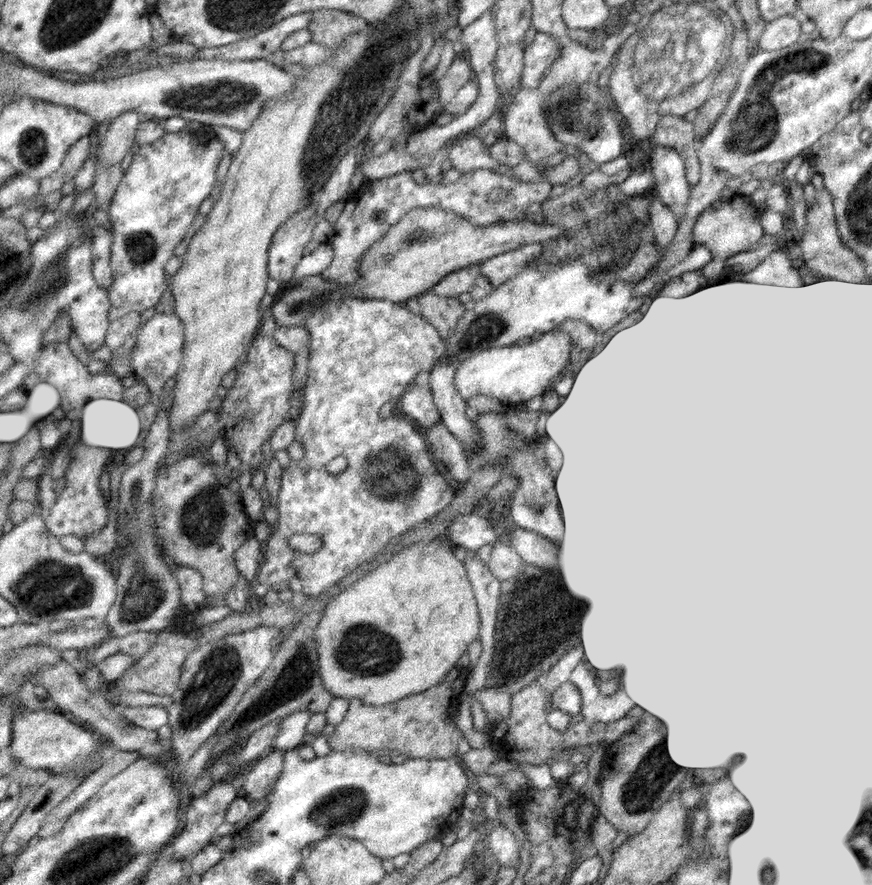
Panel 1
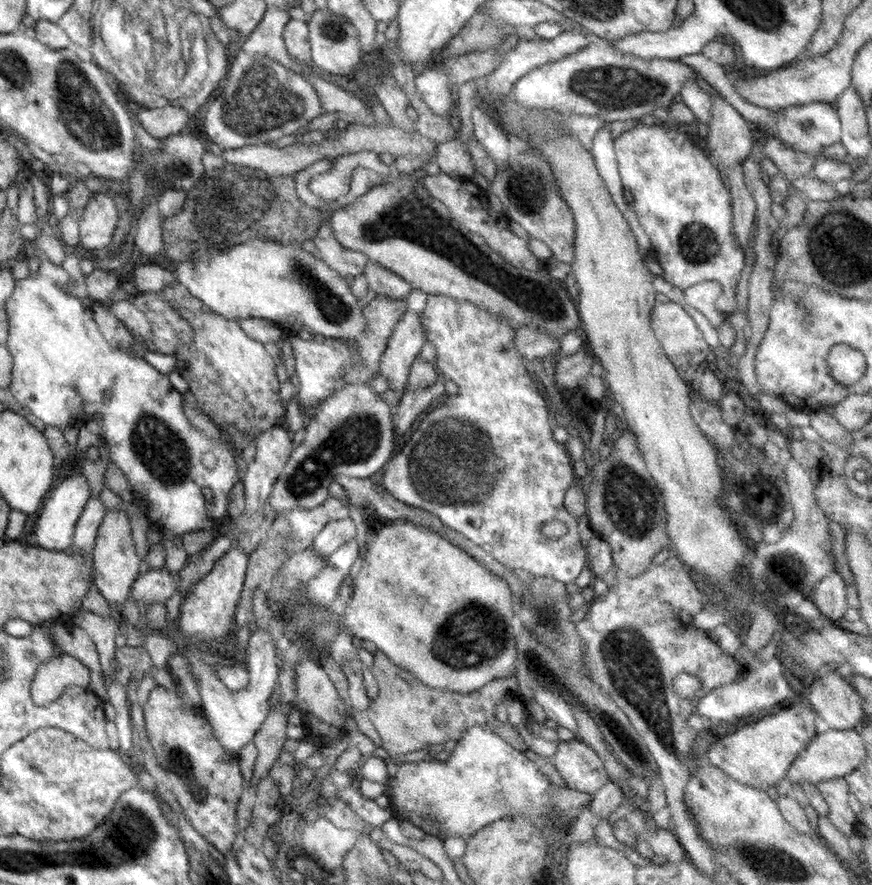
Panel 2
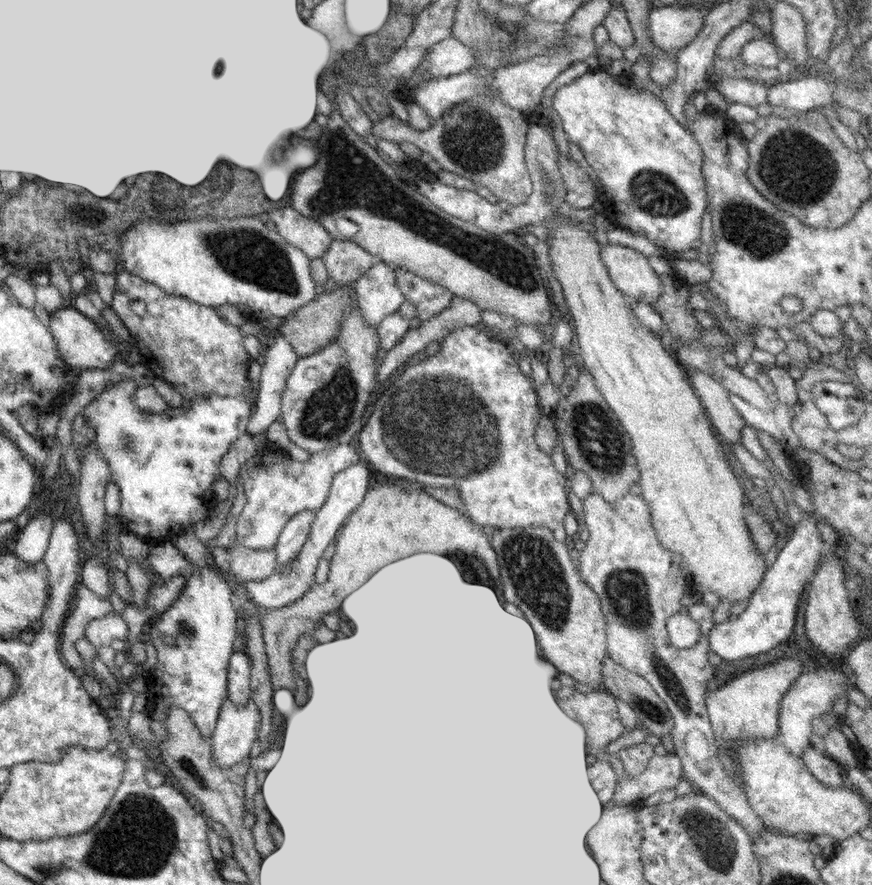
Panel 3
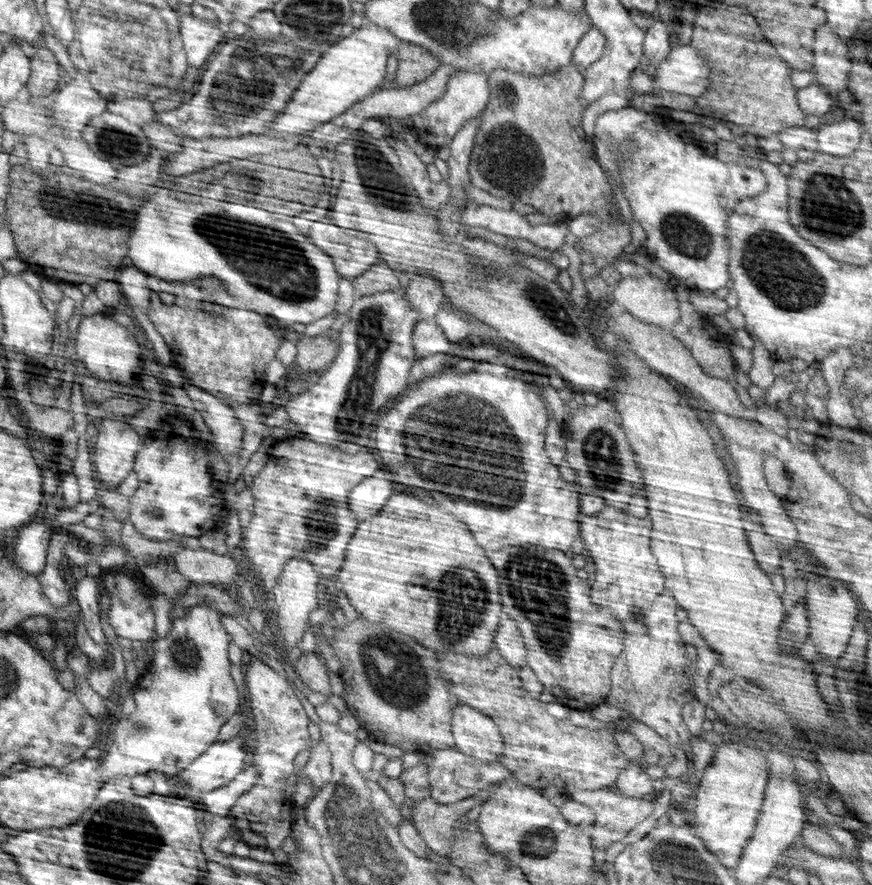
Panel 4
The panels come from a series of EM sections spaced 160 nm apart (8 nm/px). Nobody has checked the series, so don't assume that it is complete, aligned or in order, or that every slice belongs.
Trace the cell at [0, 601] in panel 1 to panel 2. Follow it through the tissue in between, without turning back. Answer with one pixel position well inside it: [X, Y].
[831, 597]

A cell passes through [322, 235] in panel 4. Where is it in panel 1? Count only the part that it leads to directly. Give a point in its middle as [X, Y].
[499, 269]

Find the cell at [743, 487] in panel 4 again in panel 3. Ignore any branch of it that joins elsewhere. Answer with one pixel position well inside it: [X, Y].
[725, 417]

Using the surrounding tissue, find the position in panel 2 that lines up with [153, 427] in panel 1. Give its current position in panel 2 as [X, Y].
[685, 416]

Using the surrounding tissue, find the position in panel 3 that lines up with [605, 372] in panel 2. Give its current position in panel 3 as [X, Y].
[570, 323]

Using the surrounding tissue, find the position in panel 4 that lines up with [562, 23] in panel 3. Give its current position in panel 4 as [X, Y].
[604, 57]

